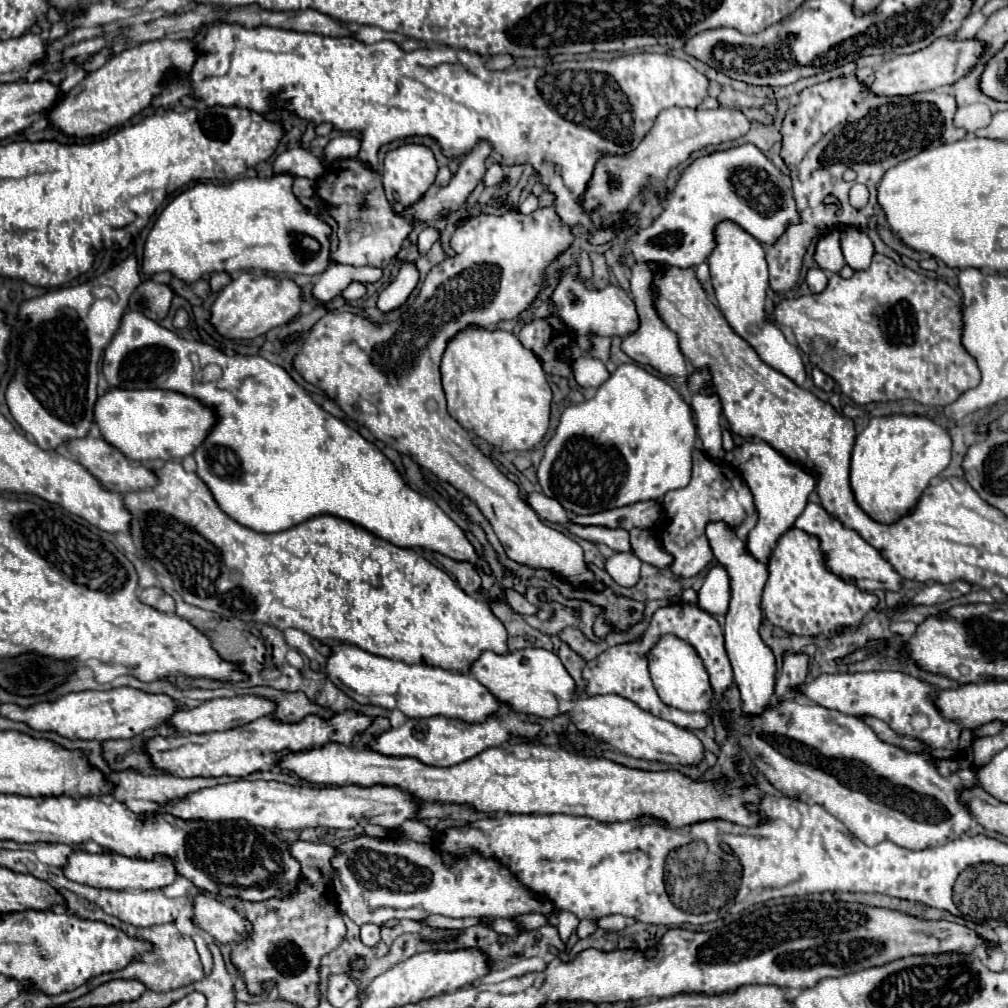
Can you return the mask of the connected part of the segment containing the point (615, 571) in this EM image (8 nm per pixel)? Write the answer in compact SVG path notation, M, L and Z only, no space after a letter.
M616 552L606 558L606 572L620 586L634 586L640 578L640 560L632 552Z

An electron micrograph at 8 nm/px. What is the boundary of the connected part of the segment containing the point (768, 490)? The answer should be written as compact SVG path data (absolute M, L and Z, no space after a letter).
M756 440L756 442L744 442L742 446L732 448L726 452L726 462L734 464L736 470L740 470L740 476L744 478L746 486L750 488L758 512L758 524L748 534L748 554L752 554L760 562L768 562L768 556L772 554L772 548L776 548L776 540L788 528L792 528L794 520L802 514L808 494L816 488L816 476L808 474L802 466L790 462L782 454L778 454L770 444Z

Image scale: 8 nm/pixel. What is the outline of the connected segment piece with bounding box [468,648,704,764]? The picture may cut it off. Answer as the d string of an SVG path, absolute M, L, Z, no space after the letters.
M522 648L506 654L482 652L468 668L468 674L482 682L500 700L508 702L512 710L522 714L536 714L542 718L568 714L578 732L596 742L610 744L612 748L632 758L658 760L664 764L698 764L704 758L704 746L690 730L684 730L664 718L652 716L632 700L616 694L580 698L576 694L576 682L560 658L544 648Z

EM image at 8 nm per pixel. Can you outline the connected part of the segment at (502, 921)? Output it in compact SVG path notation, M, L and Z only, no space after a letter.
M494 918L494 920L492 920L492 928L494 928L498 934L506 934L506 936L520 934L520 928L514 924L514 920L508 920L508 918Z

